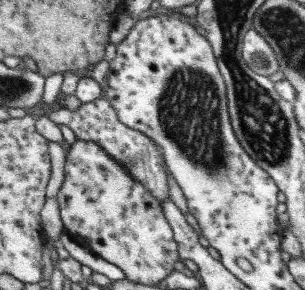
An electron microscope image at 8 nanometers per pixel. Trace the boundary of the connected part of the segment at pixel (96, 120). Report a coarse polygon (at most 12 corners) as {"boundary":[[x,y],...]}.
{"boundary":[[102,97],[38,112],[95,142],[159,199],[169,199],[162,149],[120,121]]}

